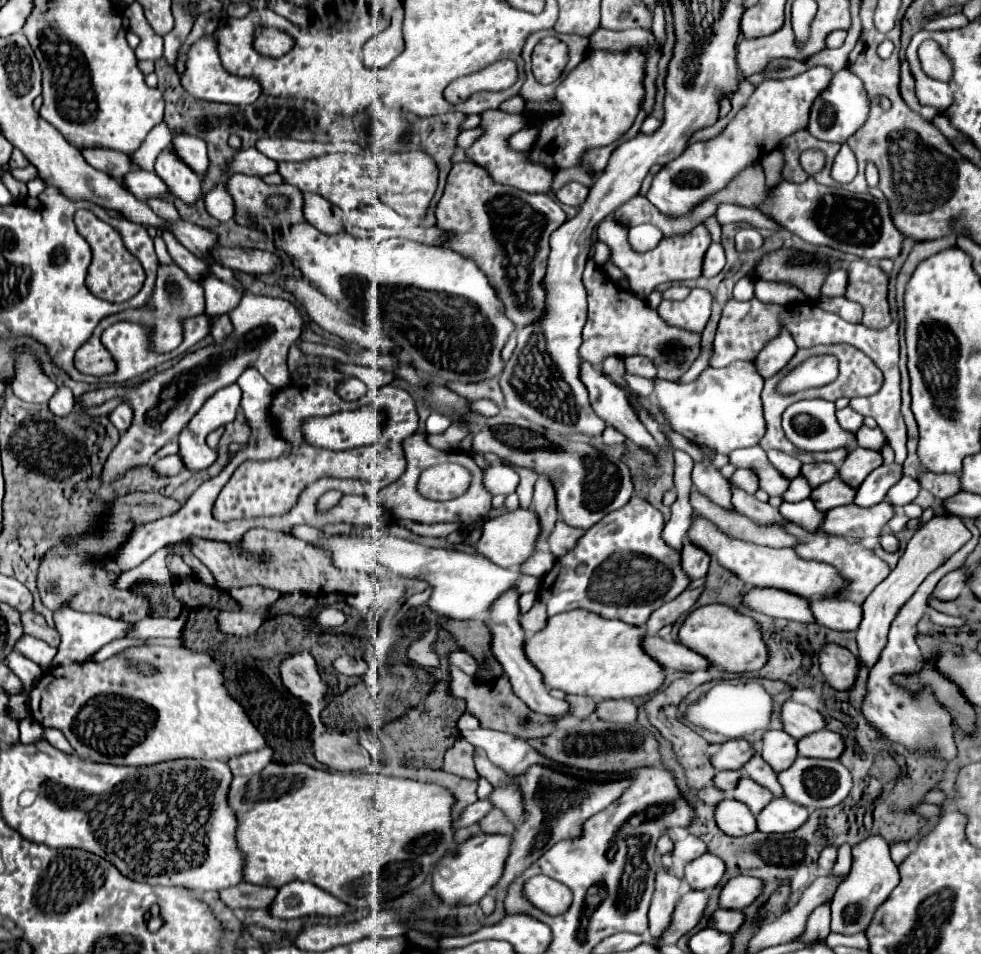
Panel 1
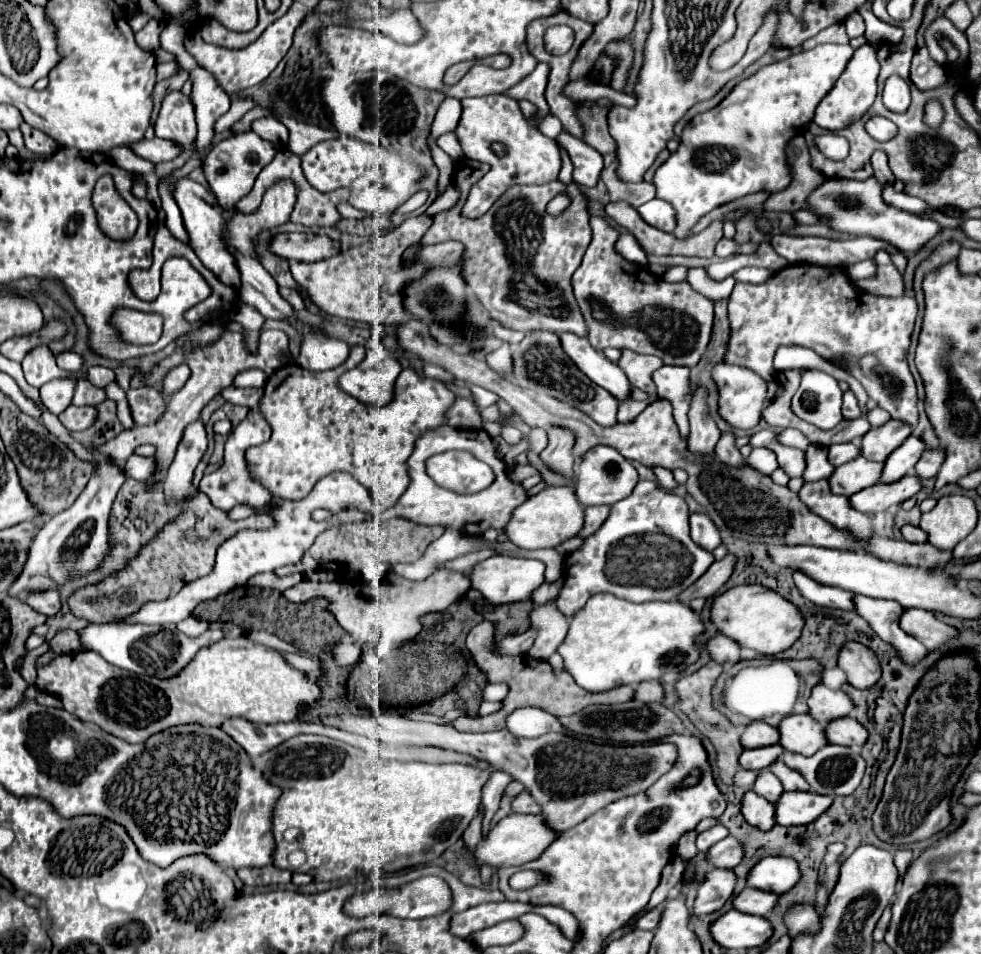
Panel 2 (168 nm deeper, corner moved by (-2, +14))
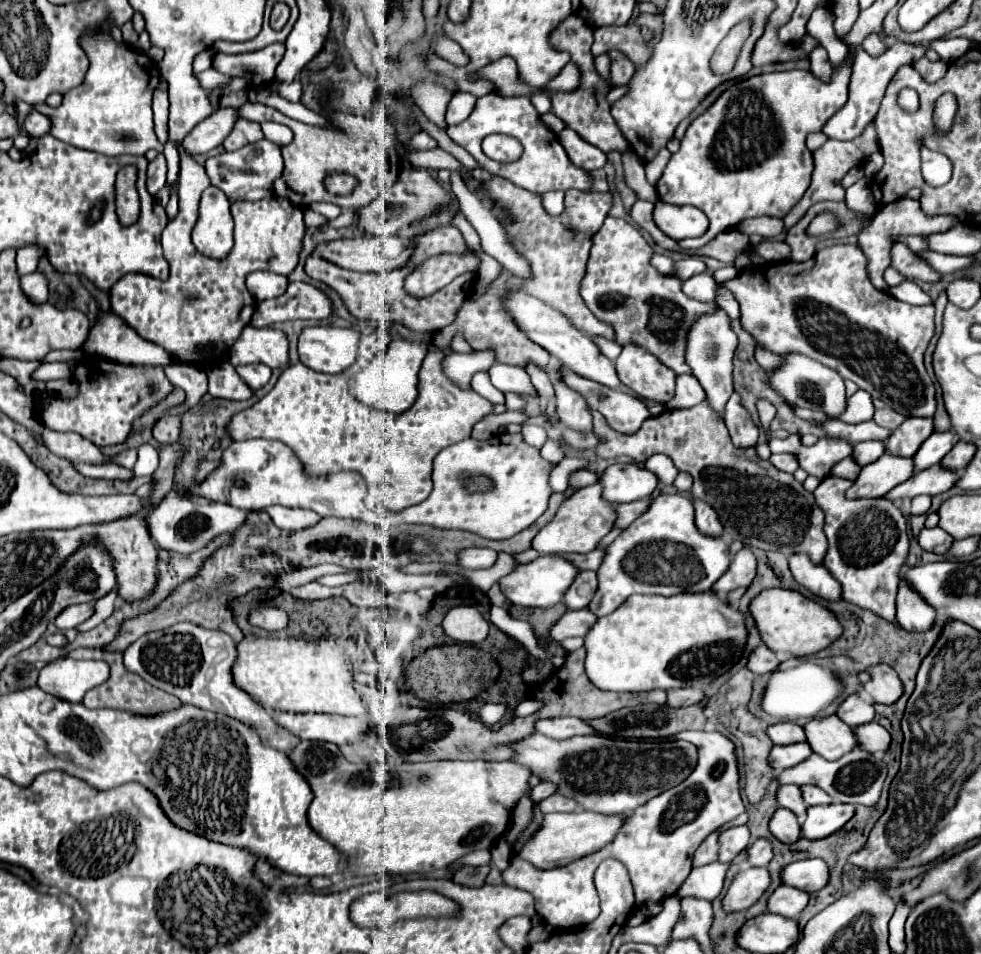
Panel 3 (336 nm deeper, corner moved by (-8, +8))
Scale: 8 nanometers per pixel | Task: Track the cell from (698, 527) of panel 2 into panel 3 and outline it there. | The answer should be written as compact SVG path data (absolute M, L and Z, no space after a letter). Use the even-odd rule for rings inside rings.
M694 500L694 508L696 508L696 526L702 534L708 534L708 536L720 536L722 534L722 524L718 520L718 514L716 510L702 502L702 500Z

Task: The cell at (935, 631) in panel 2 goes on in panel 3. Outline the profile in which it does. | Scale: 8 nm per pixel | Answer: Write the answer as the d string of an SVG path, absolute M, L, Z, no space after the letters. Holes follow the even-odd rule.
M900 580L898 596L896 596L896 620L908 632L928 630L934 622L934 608L906 582Z

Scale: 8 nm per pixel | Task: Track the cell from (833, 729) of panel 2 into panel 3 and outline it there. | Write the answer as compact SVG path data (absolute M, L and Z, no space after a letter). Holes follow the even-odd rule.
M868 722L864 726L858 726L856 736L860 738L860 746L864 746L864 750L868 750L872 754L874 752L886 752L890 742L892 742L890 732L876 722Z

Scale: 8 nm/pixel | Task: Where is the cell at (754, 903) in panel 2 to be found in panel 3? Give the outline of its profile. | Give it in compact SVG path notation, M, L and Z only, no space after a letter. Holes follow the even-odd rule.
M782 884L772 892L768 900L768 912L780 914L786 918L798 918L798 914L808 906L808 900L810 900L808 892Z

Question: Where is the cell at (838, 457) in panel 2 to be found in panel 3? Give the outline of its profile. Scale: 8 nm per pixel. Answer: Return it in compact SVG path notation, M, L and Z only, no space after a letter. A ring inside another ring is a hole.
M874 440L874 442L856 444L856 450L852 456L856 458L856 462L860 462L860 466L866 466L866 464L876 462L884 452L886 452L886 442Z

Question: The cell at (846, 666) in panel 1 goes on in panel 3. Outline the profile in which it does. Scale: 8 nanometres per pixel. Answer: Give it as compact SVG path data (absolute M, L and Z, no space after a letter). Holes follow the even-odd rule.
M880 664L880 666L874 666L872 680L864 684L864 690L878 704L894 704L902 696L904 684L898 678L894 668L890 668L888 664Z

